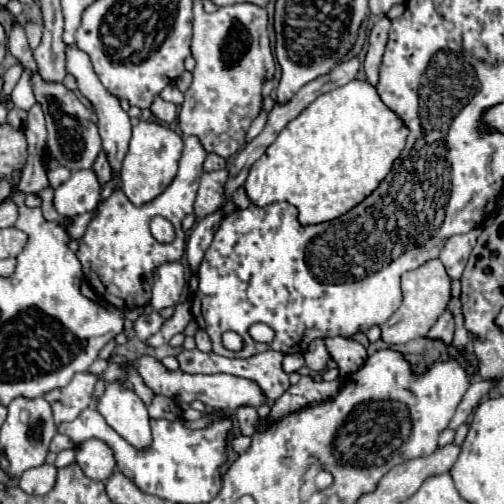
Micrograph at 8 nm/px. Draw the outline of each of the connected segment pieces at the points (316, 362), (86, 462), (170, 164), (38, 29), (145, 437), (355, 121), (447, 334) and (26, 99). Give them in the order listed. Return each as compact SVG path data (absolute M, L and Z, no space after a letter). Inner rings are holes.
M313 339L313 343L309 343L307 353L303 353L305 357L305 365L313 371L323 371L327 361L329 361L329 351L325 347L323 339Z
M89 439L77 447L77 463L83 473L95 481L105 481L115 469L115 455L107 443Z
M145 121L133 127L129 151L121 165L121 191L127 195L127 199L133 205L143 205L155 199L159 193L163 193L177 173L181 151L183 151L183 139L169 127L161 123L145 123Z
M27 23L27 25L25 25L25 33L27 33L27 39L29 39L29 47L31 47L31 49L37 49L39 43L41 43L43 27L41 27L41 25L35 25L35 23Z
M123 383L105 385L105 393L97 403L97 411L131 447L149 447L151 425L147 407L131 389L125 389Z
M353 79L343 87L319 95L297 119L293 119L267 147L263 157L253 163L243 187L251 203L259 207L277 201L289 201L297 207L301 225L331 221L339 215L345 215L349 209L359 205L367 195L377 189L377 185L391 171L393 161L403 151L407 133L407 127L389 107L385 107L375 87L367 81Z
M445 311L445 313L437 319L437 323L431 327L429 337L441 339L441 341L445 341L445 343L451 343L451 341L453 341L453 329L455 329L455 325L453 325L453 315L451 315L449 311Z
M25 71L23 77L19 79L19 83L15 85L13 93L11 93L11 101L15 107L23 109L23 111L29 111L33 105L35 105L35 97L33 97L33 87L31 87L31 81L29 81L29 73Z

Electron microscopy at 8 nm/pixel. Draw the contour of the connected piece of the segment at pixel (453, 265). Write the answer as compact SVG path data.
M477 227L477 229L469 231L469 233L465 233L465 235L453 235L453 237L447 239L439 259L445 265L447 275L451 279L459 279L463 275L465 263L467 263L467 259L471 255L471 249L475 247L475 241L477 241L479 233L481 233L481 229Z

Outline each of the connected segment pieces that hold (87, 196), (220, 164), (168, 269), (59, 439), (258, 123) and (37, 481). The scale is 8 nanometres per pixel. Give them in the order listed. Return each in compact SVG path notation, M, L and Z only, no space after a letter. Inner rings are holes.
M93 169L71 173L71 179L59 185L53 195L53 207L63 217L93 211L99 201L101 183Z
M209 153L207 155L207 159L205 159L205 163L203 163L203 169L205 171L219 171L219 169L225 169L225 159L223 157L219 157L219 155L215 155L215 153Z
M163 263L161 267L155 269L151 307L155 311L161 311L165 307L177 305L183 289L185 289L183 265L181 263Z
M57 433L55 437L53 437L53 441L51 441L51 451L53 453L59 453L59 451L63 451L63 449L73 449L75 447L75 443L67 437L67 435L61 435L61 433Z
M261 111L261 115L251 123L251 127L249 127L249 131L247 131L247 137L245 137L245 141L247 141L247 143L251 143L251 141L261 133L261 129L263 129L265 121L267 121L267 111Z
M45 463L25 471L19 479L19 487L29 495L45 495L55 487L55 481L57 481L57 467Z

